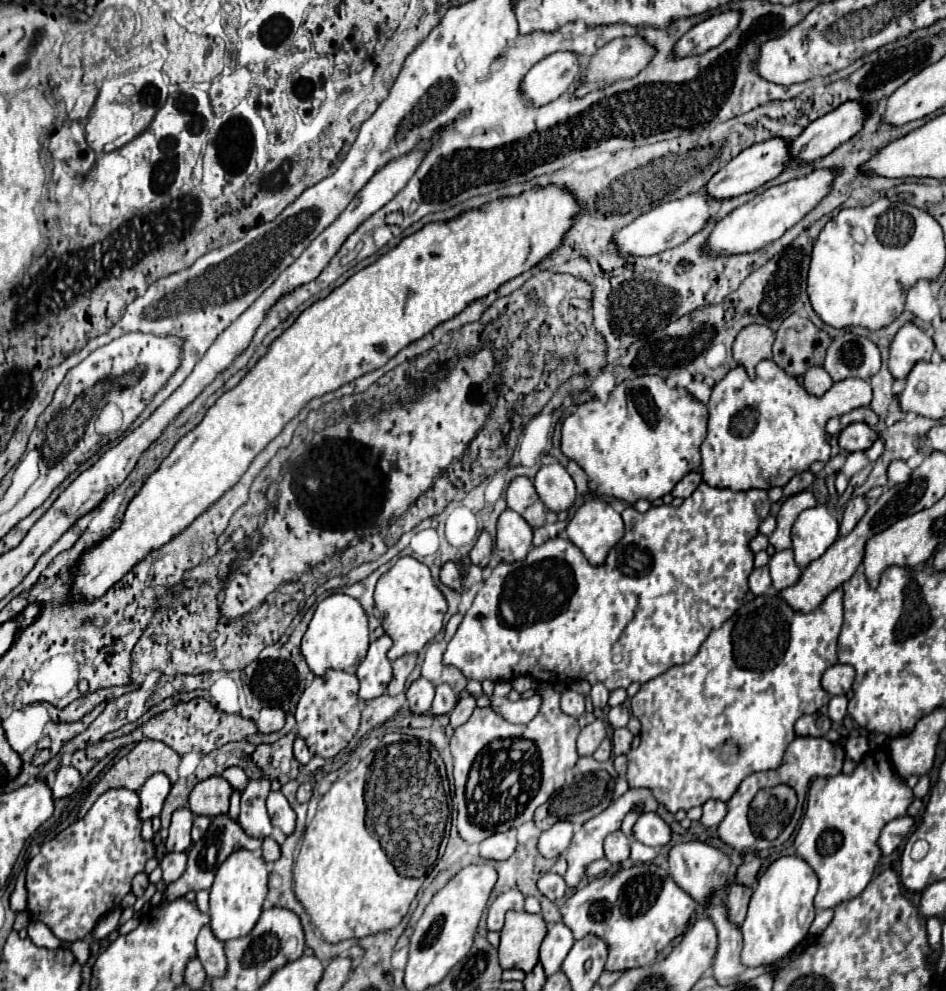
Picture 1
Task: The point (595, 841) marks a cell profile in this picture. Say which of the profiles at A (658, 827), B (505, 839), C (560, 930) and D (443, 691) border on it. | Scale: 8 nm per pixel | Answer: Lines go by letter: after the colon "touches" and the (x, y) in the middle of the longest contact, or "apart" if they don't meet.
A: touches (647, 811)
B: apart
C: apart
D: apart

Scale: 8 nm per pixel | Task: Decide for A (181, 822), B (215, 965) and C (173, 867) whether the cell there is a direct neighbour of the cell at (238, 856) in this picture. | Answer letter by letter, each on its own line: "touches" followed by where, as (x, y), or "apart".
A: apart
B: touches (215, 935)
C: apart

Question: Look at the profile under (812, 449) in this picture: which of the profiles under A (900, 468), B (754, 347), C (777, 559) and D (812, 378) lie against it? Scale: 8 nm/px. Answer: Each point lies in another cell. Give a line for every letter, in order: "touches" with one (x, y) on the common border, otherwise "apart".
A: apart
B: touches (754, 368)
C: apart
D: touches (814, 394)

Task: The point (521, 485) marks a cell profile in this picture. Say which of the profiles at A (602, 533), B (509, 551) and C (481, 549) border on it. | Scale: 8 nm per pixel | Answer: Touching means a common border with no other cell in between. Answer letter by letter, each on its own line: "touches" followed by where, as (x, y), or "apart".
A: apart
B: touches (522, 516)
C: apart

